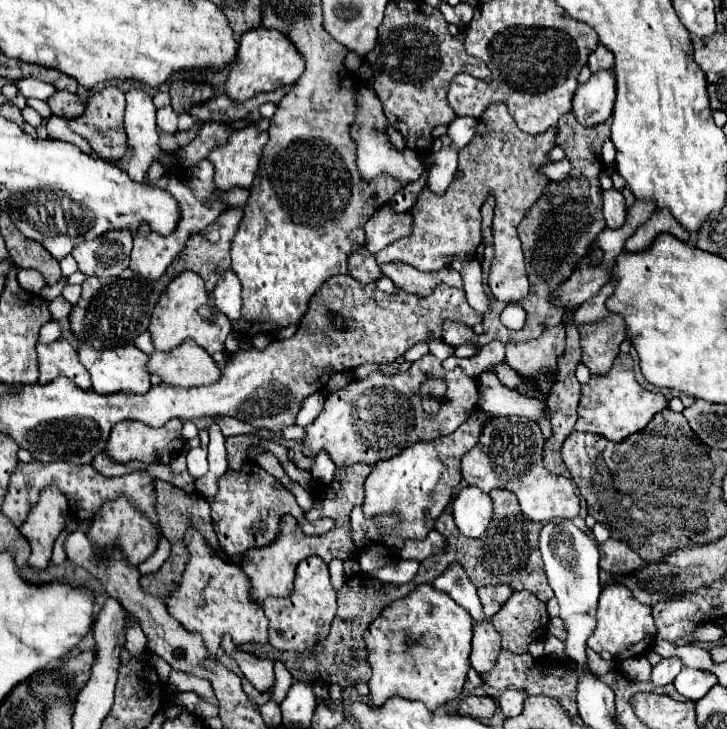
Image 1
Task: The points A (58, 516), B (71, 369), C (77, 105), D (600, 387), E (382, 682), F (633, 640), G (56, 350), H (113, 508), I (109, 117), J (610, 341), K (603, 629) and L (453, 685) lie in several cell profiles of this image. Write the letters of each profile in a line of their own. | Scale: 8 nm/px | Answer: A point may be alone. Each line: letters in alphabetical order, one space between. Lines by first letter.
A
B G
C
D
E L
F K
H
I
J

